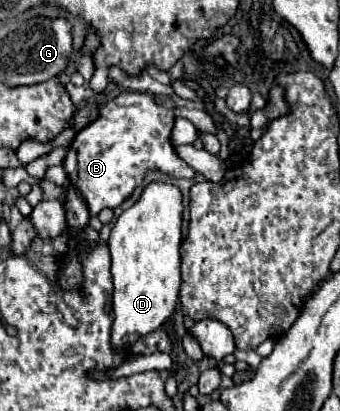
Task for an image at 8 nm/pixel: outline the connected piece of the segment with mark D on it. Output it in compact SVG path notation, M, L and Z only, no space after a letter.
M149 183L139 201L123 211L111 229L109 253L113 275L113 329L115 347L131 345L171 319L181 287L181 215L183 195L173 183Z

